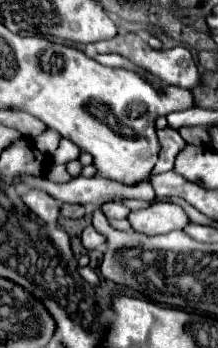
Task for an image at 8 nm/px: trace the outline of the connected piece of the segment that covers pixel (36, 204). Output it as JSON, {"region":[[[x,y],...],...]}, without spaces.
{"region":[[[30,189],[28,193],[22,195],[22,201],[46,223],[56,223],[60,215],[60,205],[54,197],[46,195],[46,191],[40,189]]]}

